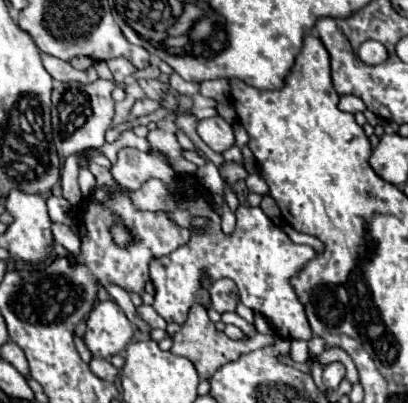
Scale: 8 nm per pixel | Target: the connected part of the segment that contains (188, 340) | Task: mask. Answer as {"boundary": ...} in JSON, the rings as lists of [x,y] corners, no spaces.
{"boundary":[[[194,304],[194,306],[190,308],[188,320],[184,322],[182,330],[172,336],[172,340],[174,340],[172,352],[178,354],[178,356],[188,358],[188,360],[196,366],[198,376],[200,376],[200,378],[206,378],[206,380],[208,380],[222,364],[237,360],[243,353],[269,346],[273,344],[274,341],[272,335],[264,335],[261,333],[257,333],[254,337],[246,340],[232,340],[228,338],[224,332],[218,332],[218,330],[216,330],[216,324],[208,318],[206,308],[204,308],[202,304]]]}

